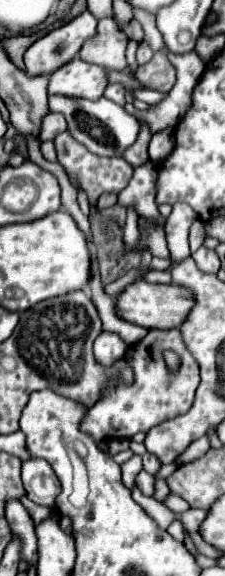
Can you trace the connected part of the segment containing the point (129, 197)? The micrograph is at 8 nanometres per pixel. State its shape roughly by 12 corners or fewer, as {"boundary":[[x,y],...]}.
{"boundary":[[148,160],[134,168],[118,204],[132,204],[140,216],[164,224],[154,202],[158,166]]}

